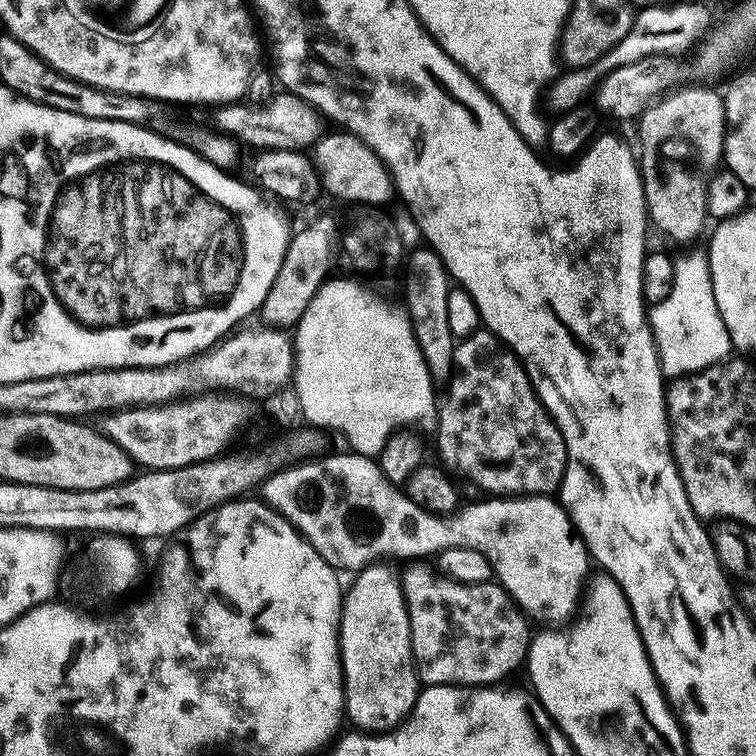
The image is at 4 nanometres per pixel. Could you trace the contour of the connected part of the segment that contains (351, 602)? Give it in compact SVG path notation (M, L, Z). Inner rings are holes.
M373 562L355 573L356 581L344 592L344 609L340 611L340 661L344 666L344 700L346 716L361 732L379 734L399 726L416 705L418 677L412 659L412 631L408 603L404 601L402 580L387 568L387 563Z

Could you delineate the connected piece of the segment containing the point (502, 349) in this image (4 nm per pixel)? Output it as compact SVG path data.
M477 330L455 345L453 366L452 381L446 388L448 397L440 408L440 425L436 428L443 463L453 464L465 481L470 482L476 476L472 484L477 489L485 488L488 494L542 496L555 493L568 465L566 436L560 433L559 426L548 417L543 402L536 397L536 388L528 377L529 369L516 352L495 333Z

